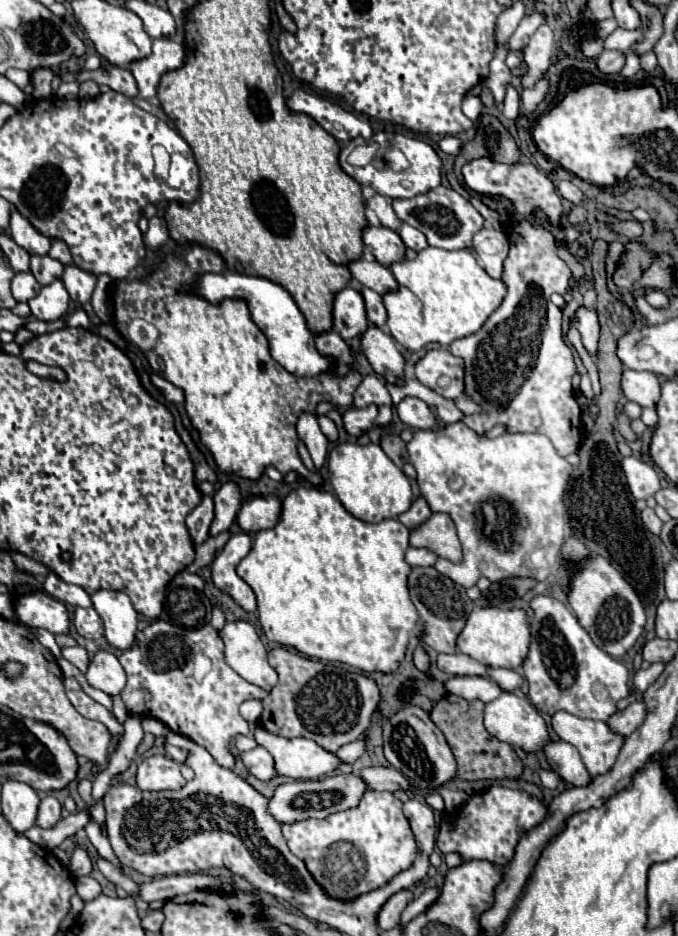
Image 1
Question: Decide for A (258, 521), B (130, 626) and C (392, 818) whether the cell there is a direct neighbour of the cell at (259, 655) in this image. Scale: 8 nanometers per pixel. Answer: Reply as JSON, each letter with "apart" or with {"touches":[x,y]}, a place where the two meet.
{"A":"apart","B":"apart","C":"apart"}

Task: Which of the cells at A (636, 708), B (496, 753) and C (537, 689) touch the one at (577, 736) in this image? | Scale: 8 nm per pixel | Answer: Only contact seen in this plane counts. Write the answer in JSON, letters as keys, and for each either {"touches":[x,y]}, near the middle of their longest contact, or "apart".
{"A":{"touches":[613,731]},"B":"apart","C":{"touches":[578,716]}}

